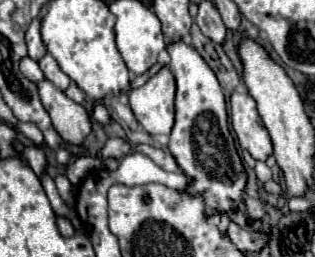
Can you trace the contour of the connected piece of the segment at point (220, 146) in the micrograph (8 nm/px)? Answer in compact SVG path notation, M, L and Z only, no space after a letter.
M176 41L166 45L170 55L170 71L176 77L176 121L170 133L168 149L176 157L180 169L194 179L188 187L188 193L204 193L206 211L230 211L232 219L246 229L260 229L262 223L248 223L244 215L244 187L246 173L244 165L234 147L234 137L228 129L226 119L226 101L214 71L206 65L200 53L186 45L184 41Z

